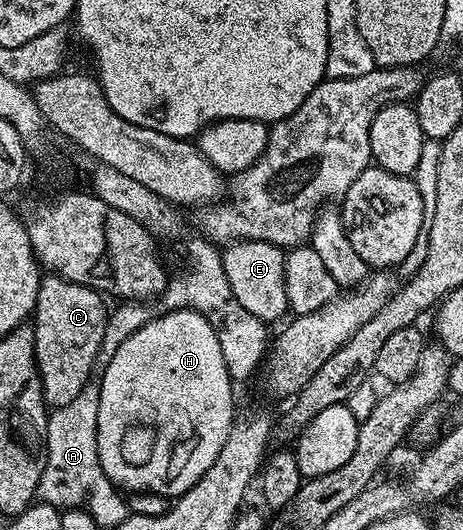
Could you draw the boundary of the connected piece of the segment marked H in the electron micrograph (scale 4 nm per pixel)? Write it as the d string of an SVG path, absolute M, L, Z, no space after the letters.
M166 312L142 325L122 342L102 377L97 443L106 477L128 493L149 491L165 497L186 494L214 465L214 457L226 445L234 422L232 388L234 382L227 372L220 334L202 313Z

